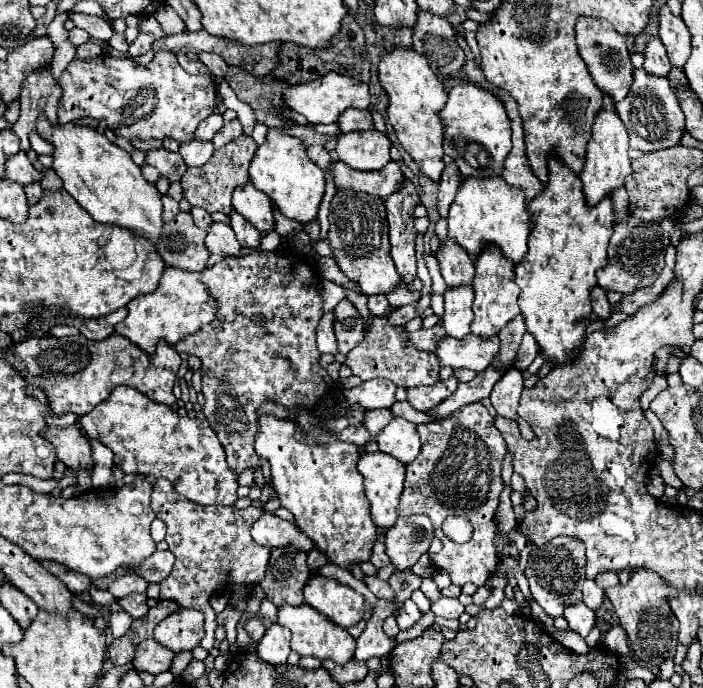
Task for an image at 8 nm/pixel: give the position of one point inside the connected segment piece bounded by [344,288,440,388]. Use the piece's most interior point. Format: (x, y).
(384, 353)

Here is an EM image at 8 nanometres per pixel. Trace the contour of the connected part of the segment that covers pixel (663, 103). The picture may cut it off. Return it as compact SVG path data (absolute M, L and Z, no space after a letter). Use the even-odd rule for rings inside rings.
M644 68L634 70L632 90L622 102L616 104L616 114L630 134L630 148L640 152L654 152L676 146L680 142L680 136L684 134L684 114L676 100L676 94L670 90L668 80L648 76Z

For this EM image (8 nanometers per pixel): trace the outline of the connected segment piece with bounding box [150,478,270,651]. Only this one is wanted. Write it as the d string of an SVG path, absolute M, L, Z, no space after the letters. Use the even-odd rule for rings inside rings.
M164 478L154 482L152 488L152 510L156 516L166 522L166 542L168 550L176 556L174 568L170 576L160 584L160 596L166 600L176 600L185 608L198 608L204 614L205 635L200 646L209 651L215 642L215 630L218 626L216 613L211 608L208 598L215 592L225 591L232 588L234 584L250 586L258 584L264 578L264 570L270 560L270 550L256 544L250 536L252 522L262 514L260 508L208 508L196 502L190 502L188 498L180 496L172 484Z

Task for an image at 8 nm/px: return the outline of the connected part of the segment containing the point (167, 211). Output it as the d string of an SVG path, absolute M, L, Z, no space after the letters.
M162 196L162 202L164 202L164 212L162 212L162 216L164 216L164 220L168 222L168 220L172 220L172 218L180 212L180 208L178 208L178 202L172 200L170 196Z

